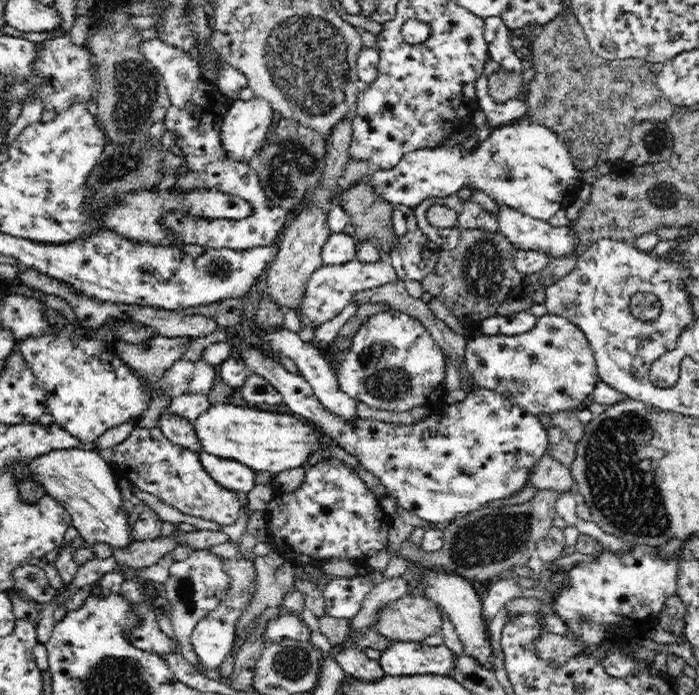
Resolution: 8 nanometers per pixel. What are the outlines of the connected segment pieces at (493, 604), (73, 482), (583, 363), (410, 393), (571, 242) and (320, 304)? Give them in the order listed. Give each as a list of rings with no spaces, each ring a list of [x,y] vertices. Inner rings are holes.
[[[496,578],[490,581],[488,592],[484,595],[482,603],[486,619],[491,621],[508,601],[521,597],[523,589],[518,585],[516,579],[512,578]]]
[[[90,447],[48,451],[35,458],[20,459],[11,464],[14,480],[19,483],[33,478],[43,487],[46,495],[54,497],[71,516],[71,526],[76,528],[84,547],[107,544],[112,549],[126,549],[135,539],[130,534],[128,514],[117,486],[116,472],[99,452]]]
[[[546,313],[542,317],[538,317],[534,328],[524,332],[524,334],[486,336],[478,333],[471,338],[467,338],[465,353],[468,374],[478,386],[481,386],[482,389],[503,394],[515,405],[536,416],[538,414],[551,416],[555,412],[574,410],[578,406],[582,406],[590,398],[599,381],[592,347],[586,340],[584,332],[567,318],[552,313]]]
[[[386,309],[368,317],[351,339],[346,351],[332,348],[337,365],[331,368],[340,390],[350,398],[372,408],[402,412],[426,404],[426,394],[442,392],[444,354],[418,319],[396,309]]]
[[[500,204],[497,221],[500,233],[512,241],[518,251],[544,251],[549,259],[575,251],[577,238],[569,225],[554,227],[548,221],[528,217]]]
[[[354,259],[345,265],[322,265],[320,269],[315,270],[310,278],[304,301],[301,302],[300,308],[297,310],[301,320],[301,328],[313,326],[313,328],[317,329],[324,322],[328,322],[334,316],[338,316],[344,306],[350,304],[354,292],[390,285],[397,280],[398,274],[388,260],[370,263],[358,262]]]

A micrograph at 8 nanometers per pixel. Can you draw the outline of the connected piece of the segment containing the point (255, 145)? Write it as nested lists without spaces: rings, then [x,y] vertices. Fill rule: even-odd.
[[[266,99],[234,100],[221,126],[225,150],[232,157],[250,163],[256,151],[265,145],[275,116]]]

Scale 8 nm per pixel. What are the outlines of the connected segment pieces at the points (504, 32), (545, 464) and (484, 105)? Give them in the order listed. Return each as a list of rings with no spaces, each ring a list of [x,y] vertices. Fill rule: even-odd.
[[[494,16],[484,20],[485,40],[489,44],[490,59],[498,62],[506,70],[524,74],[521,60],[516,57],[510,45],[512,31],[502,21],[502,17]]]
[[[547,452],[530,473],[529,484],[540,490],[554,490],[560,494],[576,491],[576,483],[570,466],[567,467]]]
[[[486,77],[478,78],[476,91],[479,108],[484,113],[485,120],[487,120],[487,128],[494,130],[502,125],[527,117],[527,103],[522,98],[503,103],[494,101],[490,96]]]

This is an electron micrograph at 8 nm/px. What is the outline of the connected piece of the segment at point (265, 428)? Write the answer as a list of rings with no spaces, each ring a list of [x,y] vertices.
[[[229,403],[210,405],[193,425],[204,452],[234,459],[255,471],[264,470],[274,476],[300,467],[312,452],[326,448],[316,434],[314,424],[304,424],[300,418],[288,416],[285,410],[272,412],[265,407],[250,408]]]

